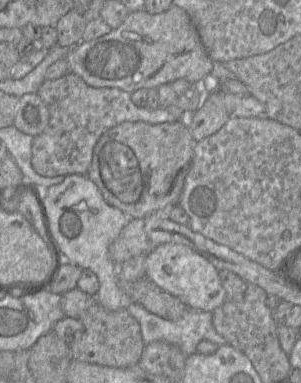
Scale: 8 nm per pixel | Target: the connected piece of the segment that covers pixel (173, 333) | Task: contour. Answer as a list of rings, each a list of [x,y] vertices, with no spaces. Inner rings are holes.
[[[126,301],[125,307],[140,325],[144,346],[154,341],[165,341],[189,356],[197,352],[197,345],[202,340],[217,345],[227,343],[213,326],[212,312],[187,309],[179,320],[169,321],[132,301]]]

